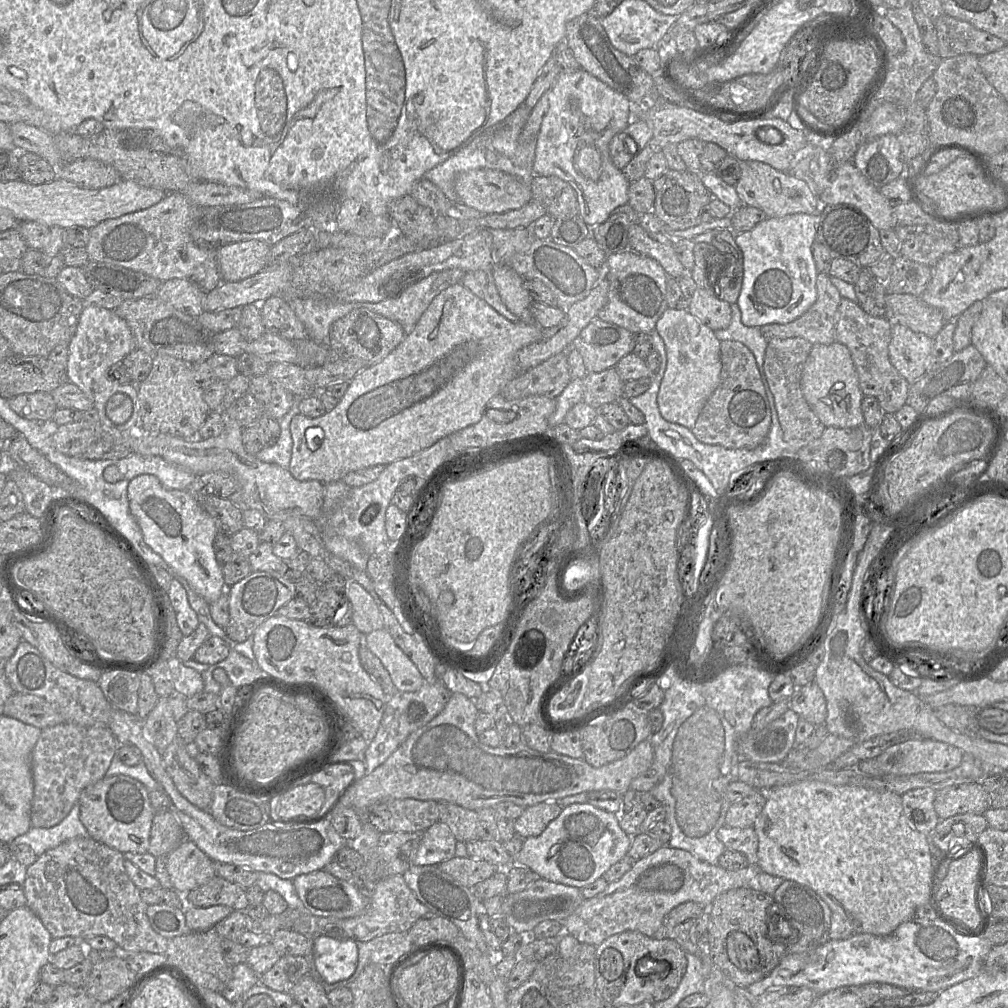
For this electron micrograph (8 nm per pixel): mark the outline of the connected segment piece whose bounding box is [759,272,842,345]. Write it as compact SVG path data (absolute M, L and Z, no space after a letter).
M818 273L816 279L817 300L799 318L787 324L767 324L760 327L764 338L800 337L812 345L829 345L835 342L837 310L842 299L832 284L829 274Z

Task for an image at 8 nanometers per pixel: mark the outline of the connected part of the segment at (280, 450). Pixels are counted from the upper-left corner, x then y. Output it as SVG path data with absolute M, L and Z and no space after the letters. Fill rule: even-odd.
M297 399L292 408L279 420L280 434L277 440L260 450L255 455L257 459L265 463L277 464L287 470L289 469L292 450L290 423L292 418L299 413L299 400Z

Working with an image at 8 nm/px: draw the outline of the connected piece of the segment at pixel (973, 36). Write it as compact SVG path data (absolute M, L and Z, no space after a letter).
M947 14L939 16L934 25L938 37L939 56L942 59L965 53L982 56L1006 45L1001 38Z

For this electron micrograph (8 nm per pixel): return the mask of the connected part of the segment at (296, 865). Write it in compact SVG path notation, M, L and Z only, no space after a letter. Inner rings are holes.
M113 708L107 728L111 731L118 745L136 746L142 755L147 770L157 782L169 803L169 811L180 823L185 838L192 841L216 863L227 863L256 872L273 873L282 879L293 880L296 876L323 869L335 859L336 853L349 841L342 837L332 826L330 820L310 824L294 824L284 820L273 821L252 830L237 830L218 822L209 810L202 810L185 799L175 787L167 773L162 752L147 738L142 720L136 715Z

